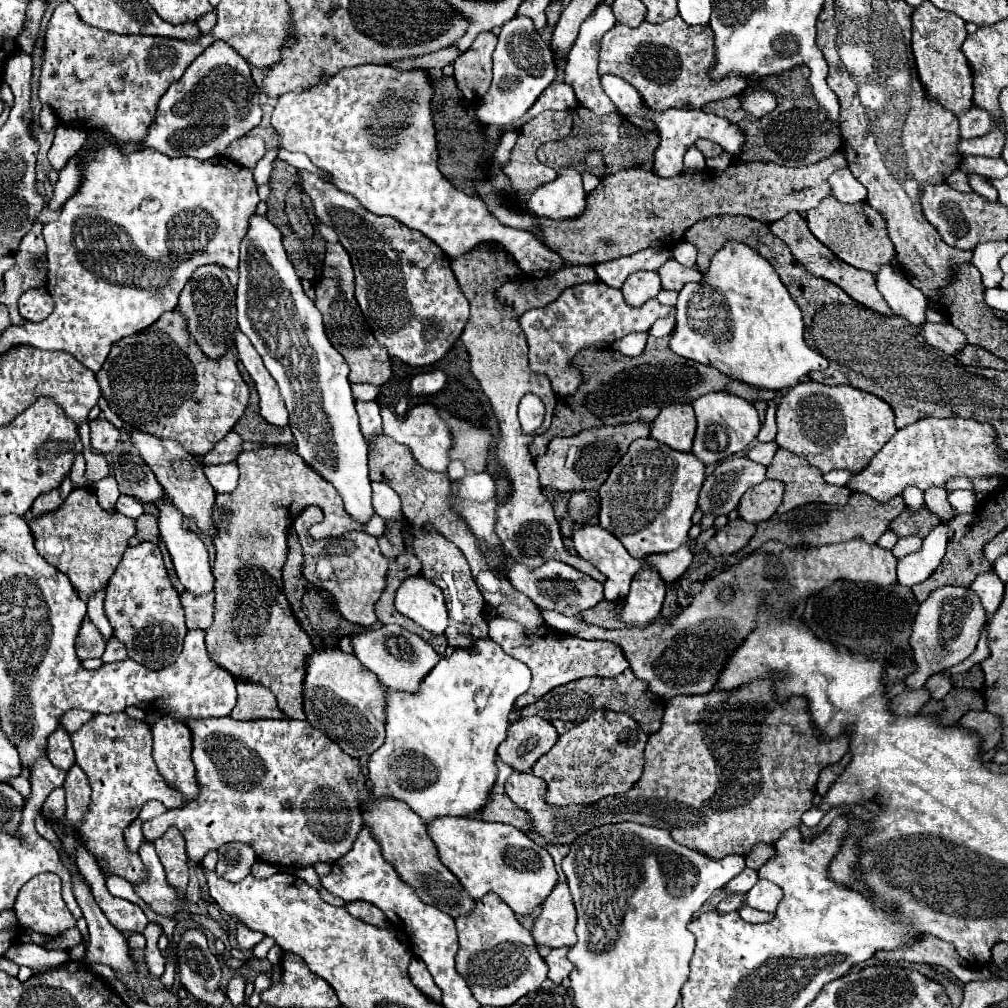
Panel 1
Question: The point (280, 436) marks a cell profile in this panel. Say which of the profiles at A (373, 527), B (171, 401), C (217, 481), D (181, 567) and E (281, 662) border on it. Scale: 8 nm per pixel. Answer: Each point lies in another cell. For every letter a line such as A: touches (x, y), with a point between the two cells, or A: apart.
A: apart
B: touches (247, 402)
C: apart
D: apart
E: touches (238, 434)

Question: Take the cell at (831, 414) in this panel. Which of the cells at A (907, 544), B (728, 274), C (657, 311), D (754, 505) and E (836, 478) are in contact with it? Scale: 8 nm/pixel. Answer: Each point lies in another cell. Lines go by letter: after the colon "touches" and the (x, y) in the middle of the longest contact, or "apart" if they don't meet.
A: apart
B: touches (794, 385)
C: apart
D: apart
E: touches (840, 469)

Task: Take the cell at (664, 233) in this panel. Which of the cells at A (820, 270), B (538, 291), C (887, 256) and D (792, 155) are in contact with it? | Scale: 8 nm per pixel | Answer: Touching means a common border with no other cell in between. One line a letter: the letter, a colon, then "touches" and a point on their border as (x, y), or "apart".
A: touches (785, 216)
B: touches (578, 264)
C: touches (819, 202)
D: touches (787, 166)

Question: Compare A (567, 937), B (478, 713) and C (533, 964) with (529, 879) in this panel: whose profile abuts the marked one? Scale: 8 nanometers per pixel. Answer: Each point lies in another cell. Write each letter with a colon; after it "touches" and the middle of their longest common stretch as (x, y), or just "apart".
A: touches (545, 898)
B: touches (451, 816)
C: touches (499, 899)

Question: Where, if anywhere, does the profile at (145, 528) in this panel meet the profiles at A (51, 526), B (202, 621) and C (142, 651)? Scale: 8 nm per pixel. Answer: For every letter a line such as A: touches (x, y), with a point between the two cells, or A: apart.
A: touches (133, 534)
B: apart
C: touches (145, 541)

